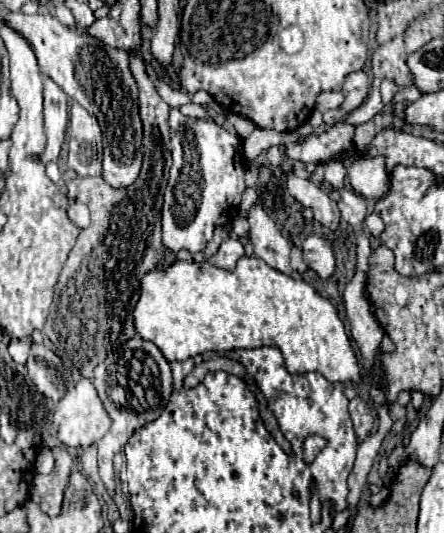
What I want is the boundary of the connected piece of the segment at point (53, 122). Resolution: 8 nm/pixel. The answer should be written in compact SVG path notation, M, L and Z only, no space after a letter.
M43 77L45 85L45 133L47 133L47 145L37 159L43 163L57 161L63 139L65 139L65 127L67 127L67 95L53 83L53 79Z

